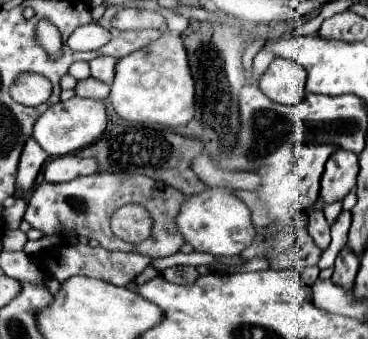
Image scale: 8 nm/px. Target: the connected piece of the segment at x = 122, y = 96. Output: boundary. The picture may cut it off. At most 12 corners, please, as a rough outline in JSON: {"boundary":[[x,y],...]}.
{"boundary":[[164,31],[118,59],[110,103],[124,121],[186,125],[194,81]]}

